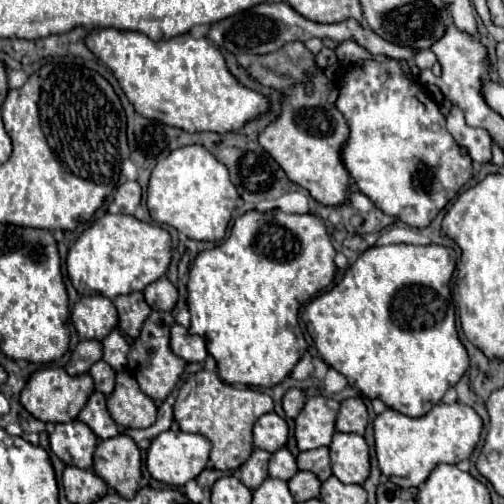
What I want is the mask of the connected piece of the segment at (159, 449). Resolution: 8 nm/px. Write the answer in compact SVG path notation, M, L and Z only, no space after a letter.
M166 430L160 436L156 436L148 448L146 456L146 468L152 474L152 478L170 484L170 486L184 486L186 482L194 480L208 462L210 454L210 440L202 434L188 434L182 430Z

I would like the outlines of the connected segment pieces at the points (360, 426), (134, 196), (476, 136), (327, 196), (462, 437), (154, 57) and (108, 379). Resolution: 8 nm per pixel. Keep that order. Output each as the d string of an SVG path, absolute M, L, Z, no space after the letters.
M348 398L342 402L338 420L336 420L336 430L338 432L354 432L354 434L364 434L368 426L368 410L362 398Z
M124 182L114 192L114 202L122 214L134 214L136 206L140 204L142 188L138 182Z
M458 106L450 108L450 114L446 118L446 130L456 138L460 146L466 146L468 156L476 162L490 162L490 146L492 138L484 128L470 128L464 122L464 112Z
M324 72L310 74L310 82L310 94L306 92L306 84L296 84L292 92L282 98L280 116L260 132L258 142L282 166L292 182L306 188L316 202L334 206L346 200L350 180L340 160L340 148L348 138L348 126L336 106L328 102L330 82Z
M454 402L454 404L436 404L426 416L410 418L392 408L384 410L374 420L374 438L376 438L376 458L382 474L394 480L402 488L420 486L434 466L438 464L458 464L460 460L470 458L472 450L480 442L482 418L474 408Z
M114 28L92 30L84 38L86 48L116 76L130 104L140 116L178 126L186 132L232 132L268 110L268 100L244 88L226 68L224 56L208 38L178 34L152 42L144 34Z
M104 360L92 364L92 368L90 368L90 376L94 378L96 390L102 392L104 396L108 396L108 394L114 390L114 376L116 376L116 372L114 372Z

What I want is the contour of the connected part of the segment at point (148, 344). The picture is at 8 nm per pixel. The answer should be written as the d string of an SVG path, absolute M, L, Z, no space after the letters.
M152 310L152 314L146 318L140 336L134 340L130 356L128 356L128 372L134 376L140 384L140 388L152 398L152 400L164 400L176 386L180 374L184 372L186 362L178 358L170 350L170 326L174 324L174 316L170 312L158 312Z

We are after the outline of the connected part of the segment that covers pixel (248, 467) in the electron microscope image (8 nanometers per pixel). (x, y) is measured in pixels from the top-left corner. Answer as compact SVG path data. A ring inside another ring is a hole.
M256 448L252 456L240 466L240 480L250 490L258 488L268 478L268 460L270 460L270 452Z

